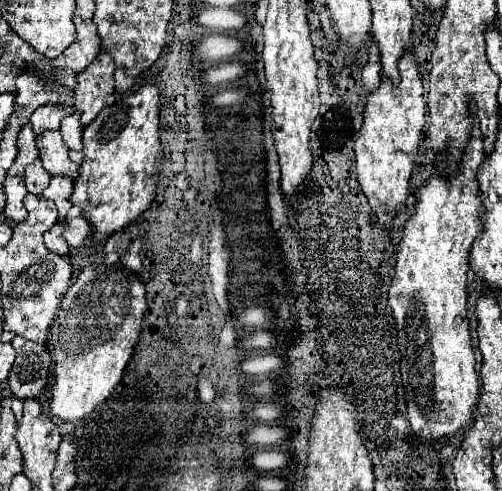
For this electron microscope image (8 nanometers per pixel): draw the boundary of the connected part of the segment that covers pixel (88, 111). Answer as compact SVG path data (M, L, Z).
M101 53L83 73L79 73L73 95L77 111L81 111L81 127L87 127L99 111L107 107L105 97L113 93L113 71L115 63L111 61L111 55Z

